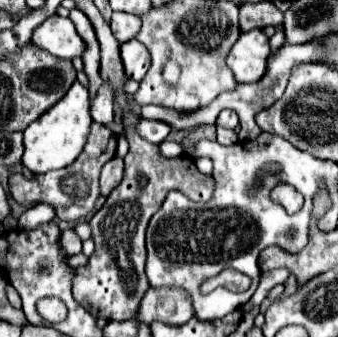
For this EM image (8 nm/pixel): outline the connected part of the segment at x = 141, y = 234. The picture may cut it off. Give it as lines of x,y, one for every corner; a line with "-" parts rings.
125,114
125,130
129,152
125,156
125,172
121,184
107,196
101,210
89,220
95,240
95,252
89,264
77,268
73,278
73,298
97,318
131,320
139,312
139,302
149,288
145,276
145,228
149,218
161,208
169,190
181,190
191,200
207,202
215,190
213,176
201,174
187,156
163,158
159,146
137,136
133,124
139,118

